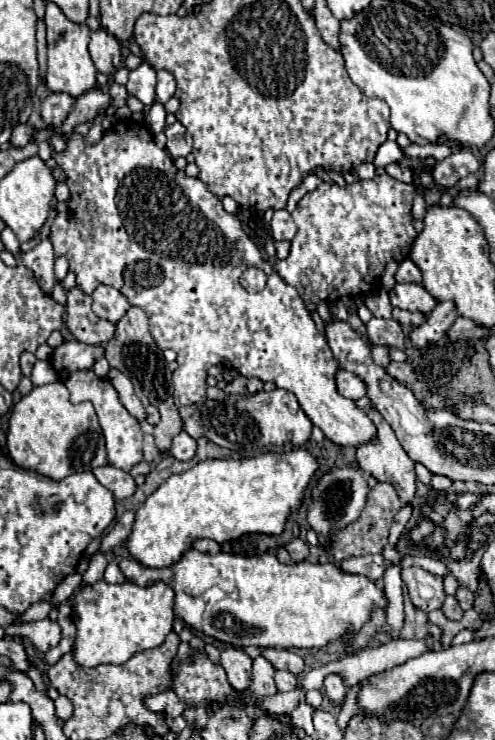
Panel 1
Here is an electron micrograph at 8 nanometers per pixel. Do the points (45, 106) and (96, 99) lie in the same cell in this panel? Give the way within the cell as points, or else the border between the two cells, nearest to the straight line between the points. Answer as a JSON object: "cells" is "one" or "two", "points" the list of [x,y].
{"cells":"two","points":[[48,126],[58,126],[66,120],[66,117],[70,114],[70,111],[72,110],[75,98]]}

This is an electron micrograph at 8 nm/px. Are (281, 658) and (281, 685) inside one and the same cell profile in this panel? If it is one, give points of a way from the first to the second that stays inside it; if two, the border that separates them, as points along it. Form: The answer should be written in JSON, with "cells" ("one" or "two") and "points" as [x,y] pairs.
{"cells":"two","points":[[277,670],[289,671],[290,673],[292,673],[292,675],[295,675],[298,678]]}

